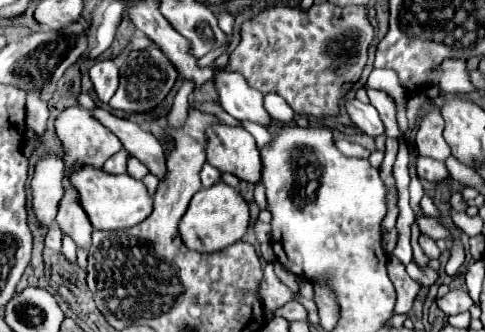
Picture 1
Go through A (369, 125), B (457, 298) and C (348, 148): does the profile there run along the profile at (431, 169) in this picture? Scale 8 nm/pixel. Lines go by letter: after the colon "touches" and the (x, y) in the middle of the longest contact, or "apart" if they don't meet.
A: apart
B: apart
C: apart

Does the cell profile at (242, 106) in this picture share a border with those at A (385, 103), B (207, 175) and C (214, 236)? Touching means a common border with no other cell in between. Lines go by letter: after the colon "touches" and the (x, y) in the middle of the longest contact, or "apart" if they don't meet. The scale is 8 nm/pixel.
A: apart
B: apart
C: apart

